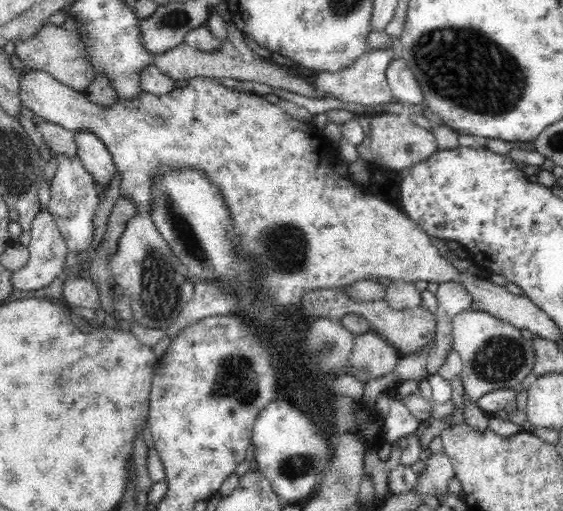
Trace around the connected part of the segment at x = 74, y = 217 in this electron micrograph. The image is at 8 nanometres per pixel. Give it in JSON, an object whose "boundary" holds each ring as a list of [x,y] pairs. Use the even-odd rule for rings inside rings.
{"boundary":[[[60,154],[56,156],[56,159],[57,170],[51,180],[48,209],[67,243],[67,252],[79,253],[83,250],[87,252],[93,240],[92,220],[99,204],[99,192],[95,186],[94,175],[86,169],[86,166],[83,166],[78,155],[69,157],[69,155]]]}

